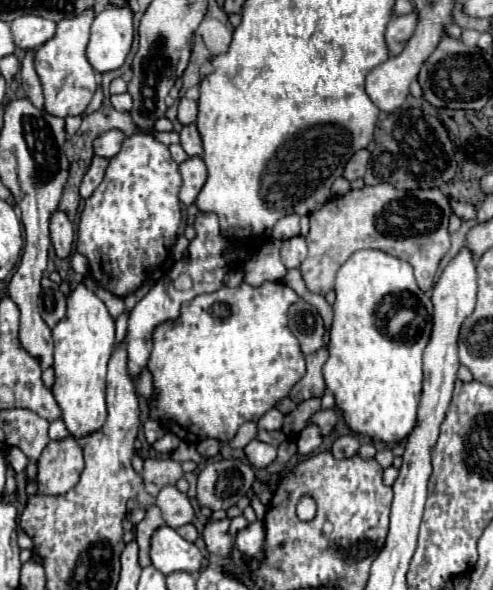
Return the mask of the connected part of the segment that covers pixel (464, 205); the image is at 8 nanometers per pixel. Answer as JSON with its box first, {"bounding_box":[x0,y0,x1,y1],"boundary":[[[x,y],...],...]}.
{"bounding_box":[451,202,477,220],"boundary":[[[451,202],[453,206],[453,212],[461,218],[461,220],[473,220],[477,218],[477,208],[469,202]]]}

